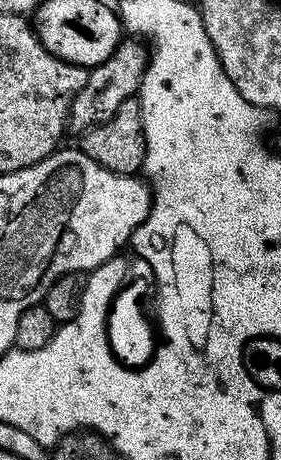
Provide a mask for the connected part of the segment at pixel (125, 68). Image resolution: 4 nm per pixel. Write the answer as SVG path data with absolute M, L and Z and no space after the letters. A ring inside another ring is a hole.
M120 40L119 46L113 51L113 55L109 55L109 59L105 59L105 63L94 66L88 72L85 87L81 87L81 91L77 91L67 116L70 132L72 134L75 132L76 135L86 133L88 129L93 129L109 120L111 114L119 110L121 103L132 100L141 87L148 60L149 49L142 40Z

